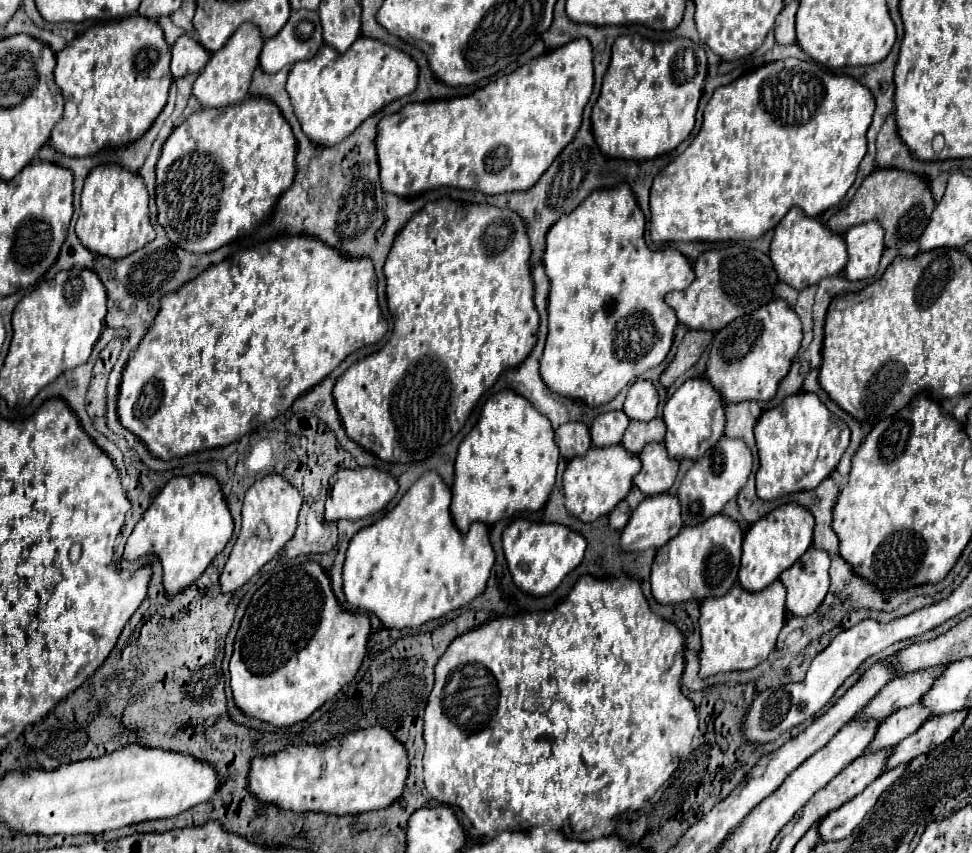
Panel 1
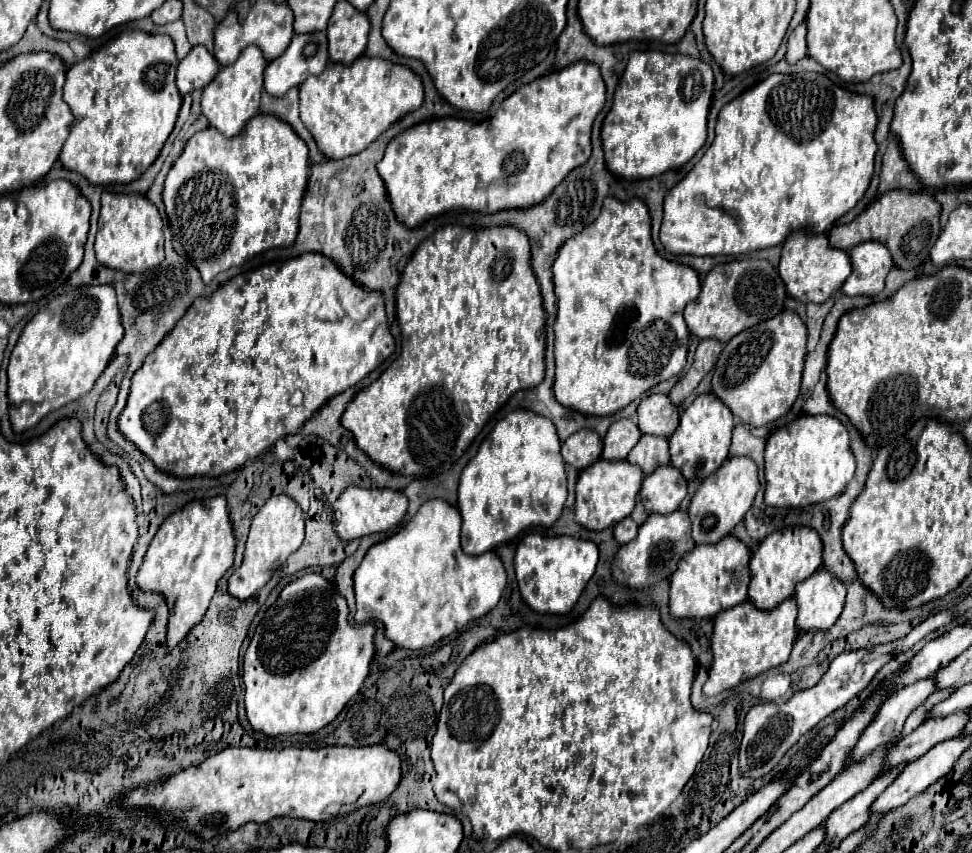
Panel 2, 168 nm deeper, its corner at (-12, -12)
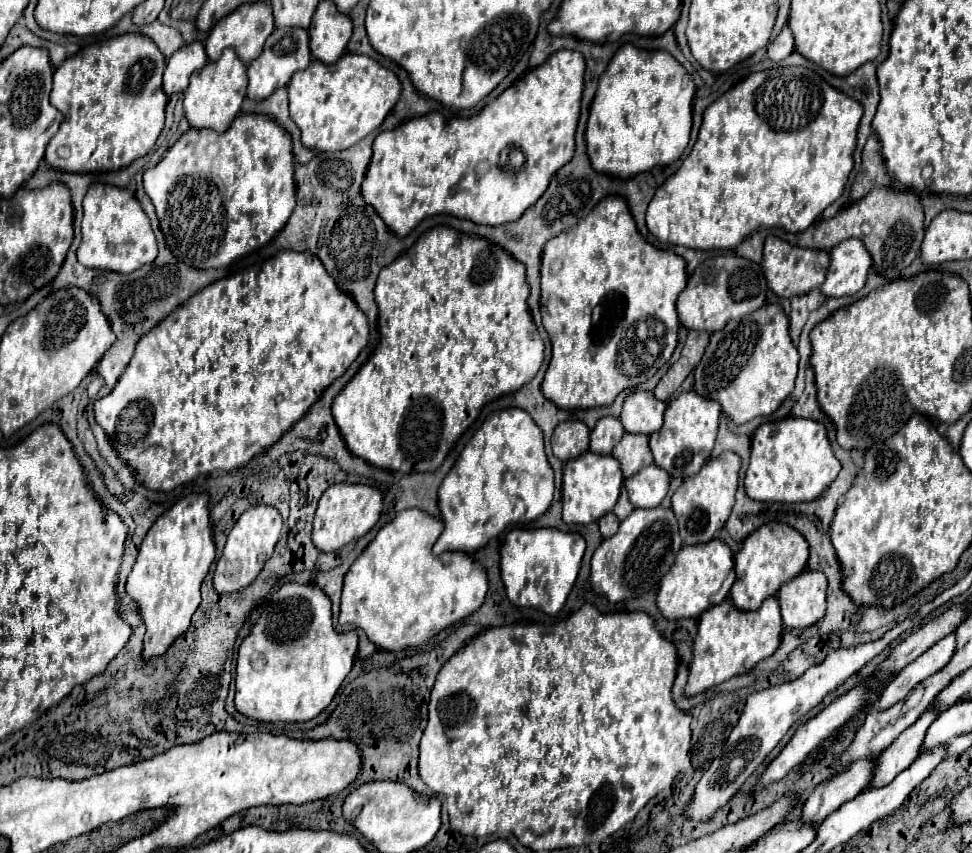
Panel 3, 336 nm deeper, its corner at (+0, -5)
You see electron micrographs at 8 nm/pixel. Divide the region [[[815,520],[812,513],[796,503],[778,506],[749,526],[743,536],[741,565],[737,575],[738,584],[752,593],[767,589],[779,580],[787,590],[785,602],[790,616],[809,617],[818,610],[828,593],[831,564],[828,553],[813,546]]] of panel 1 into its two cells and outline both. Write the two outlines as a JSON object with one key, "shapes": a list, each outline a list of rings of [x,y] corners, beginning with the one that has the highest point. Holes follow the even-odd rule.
{"shapes":[[[[796,503],[778,506],[749,526],[743,536],[741,565],[737,575],[738,584],[752,593],[767,589],[772,582],[779,580],[781,573],[789,569],[809,547],[813,546],[815,520],[812,513]]],[[[811,546],[781,573],[779,581],[787,590],[785,606],[788,615],[809,617],[818,610],[831,583],[830,564],[828,553]]]]}

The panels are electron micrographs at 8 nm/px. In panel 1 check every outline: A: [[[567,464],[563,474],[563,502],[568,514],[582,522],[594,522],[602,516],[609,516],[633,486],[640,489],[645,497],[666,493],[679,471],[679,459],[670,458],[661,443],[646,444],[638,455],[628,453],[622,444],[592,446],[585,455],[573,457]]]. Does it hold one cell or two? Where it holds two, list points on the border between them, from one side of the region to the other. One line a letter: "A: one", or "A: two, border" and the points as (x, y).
A: two, border (638, 455), (640, 468), (632, 477), (633, 485)

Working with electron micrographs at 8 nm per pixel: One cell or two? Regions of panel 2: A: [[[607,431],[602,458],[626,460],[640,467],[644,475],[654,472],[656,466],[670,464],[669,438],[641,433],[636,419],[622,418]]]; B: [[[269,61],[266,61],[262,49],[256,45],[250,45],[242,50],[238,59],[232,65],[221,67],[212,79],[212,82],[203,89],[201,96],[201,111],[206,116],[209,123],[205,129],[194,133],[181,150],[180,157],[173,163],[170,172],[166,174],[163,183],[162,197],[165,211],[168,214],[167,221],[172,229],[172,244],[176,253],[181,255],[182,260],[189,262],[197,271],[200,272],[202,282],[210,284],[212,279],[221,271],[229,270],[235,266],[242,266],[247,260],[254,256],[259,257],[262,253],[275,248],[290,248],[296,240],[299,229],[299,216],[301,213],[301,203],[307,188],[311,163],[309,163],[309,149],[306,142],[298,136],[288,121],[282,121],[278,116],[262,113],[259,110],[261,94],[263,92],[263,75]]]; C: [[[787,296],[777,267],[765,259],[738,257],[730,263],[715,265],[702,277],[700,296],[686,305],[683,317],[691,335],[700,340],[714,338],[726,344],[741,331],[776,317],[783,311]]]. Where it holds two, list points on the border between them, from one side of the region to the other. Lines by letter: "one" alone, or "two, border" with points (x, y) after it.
A: two, border (643, 434), (629, 451), (626, 459)
B: two, border (259, 112), (236, 134), (229, 137), (225, 136), (217, 128), (209, 126)
C: one

